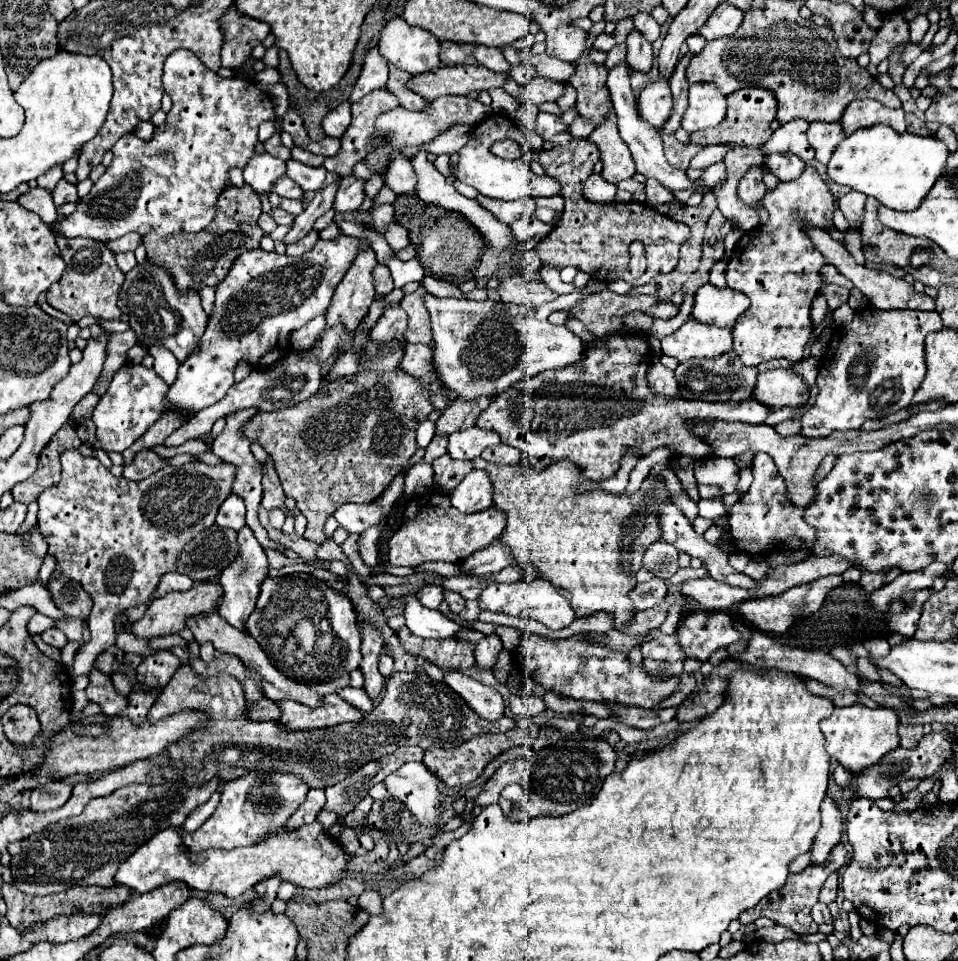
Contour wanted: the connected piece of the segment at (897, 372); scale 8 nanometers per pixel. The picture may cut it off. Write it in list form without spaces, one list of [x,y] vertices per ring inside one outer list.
[[[874,307],[862,309],[854,315],[852,323],[836,331],[830,339],[830,347],[826,349],[820,371],[818,371],[818,393],[812,407],[802,415],[802,437],[828,437],[834,431],[850,431],[858,429],[868,419],[884,419],[890,413],[910,407],[912,397],[920,383],[924,381],[924,339],[930,331],[942,329],[940,315],[936,311],[876,311]]]

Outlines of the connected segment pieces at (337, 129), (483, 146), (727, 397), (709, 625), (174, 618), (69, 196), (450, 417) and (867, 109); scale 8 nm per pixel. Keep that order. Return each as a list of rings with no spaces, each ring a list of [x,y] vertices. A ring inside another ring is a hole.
[[[344,101],[342,105],[338,105],[334,111],[330,111],[324,121],[322,121],[322,127],[324,127],[324,133],[328,137],[336,137],[340,139],[344,135],[344,131],[348,129],[352,121],[352,113],[350,113],[350,103]]]
[[[490,115],[488,119],[484,119],[482,123],[476,125],[476,137],[472,137],[462,149],[460,149],[460,159],[456,163],[456,169],[452,169],[452,175],[474,187],[478,193],[492,197],[492,199],[522,199],[522,197],[552,197],[558,195],[560,187],[554,179],[550,177],[536,177],[530,169],[530,157],[526,151],[528,149],[528,141],[524,137],[524,133],[510,123],[510,119],[506,119],[504,115]],[[500,139],[512,139],[516,143],[520,143],[520,147],[524,149],[522,157],[516,161],[508,161],[508,159],[500,159],[496,155],[490,153],[490,145],[494,141]]]
[[[724,353],[716,359],[690,359],[688,363],[680,363],[674,373],[676,373],[678,391],[682,399],[690,399],[690,401],[700,399],[700,401],[712,401],[712,403],[750,399],[758,377],[756,367],[744,367],[740,359],[732,353]]]
[[[726,611],[688,613],[680,619],[676,635],[684,653],[698,661],[708,661],[710,655],[720,647],[730,647],[742,639]]]
[[[196,581],[194,587],[184,593],[166,593],[164,597],[154,599],[148,605],[144,617],[130,627],[130,633],[134,633],[140,639],[146,639],[146,641],[150,641],[154,637],[166,637],[166,635],[180,633],[186,627],[186,619],[196,617],[196,615],[208,615],[208,613],[216,611],[216,599],[220,595],[222,595],[222,587],[212,581],[204,581],[204,583]]]
[[[60,179],[58,185],[52,189],[52,199],[54,199],[54,205],[60,207],[68,201],[78,201],[78,193],[76,193],[76,185],[68,183],[66,179]]]
[[[456,399],[448,411],[440,415],[436,421],[436,435],[452,435],[454,431],[464,431],[468,427],[476,425],[478,415],[488,407],[490,399],[476,399],[476,403],[464,403],[462,399]]]
[[[856,99],[856,101],[852,101],[846,107],[840,123],[842,123],[846,135],[852,135],[860,127],[872,127],[876,123],[886,123],[894,131],[900,131],[900,133],[906,131],[904,111],[884,107],[876,99]]]

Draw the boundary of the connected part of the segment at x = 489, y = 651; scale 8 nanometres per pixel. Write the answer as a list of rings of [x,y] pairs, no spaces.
[[[486,635],[482,637],[482,641],[476,645],[474,649],[474,659],[476,659],[476,667],[484,669],[484,671],[492,671],[496,661],[498,661],[498,653],[502,651],[502,641],[498,635]]]

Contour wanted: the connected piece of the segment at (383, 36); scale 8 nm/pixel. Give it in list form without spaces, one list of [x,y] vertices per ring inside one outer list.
[[[394,17],[384,25],[380,31],[378,51],[386,61],[410,75],[442,67],[438,59],[440,41],[430,31],[408,25],[402,17]]]

